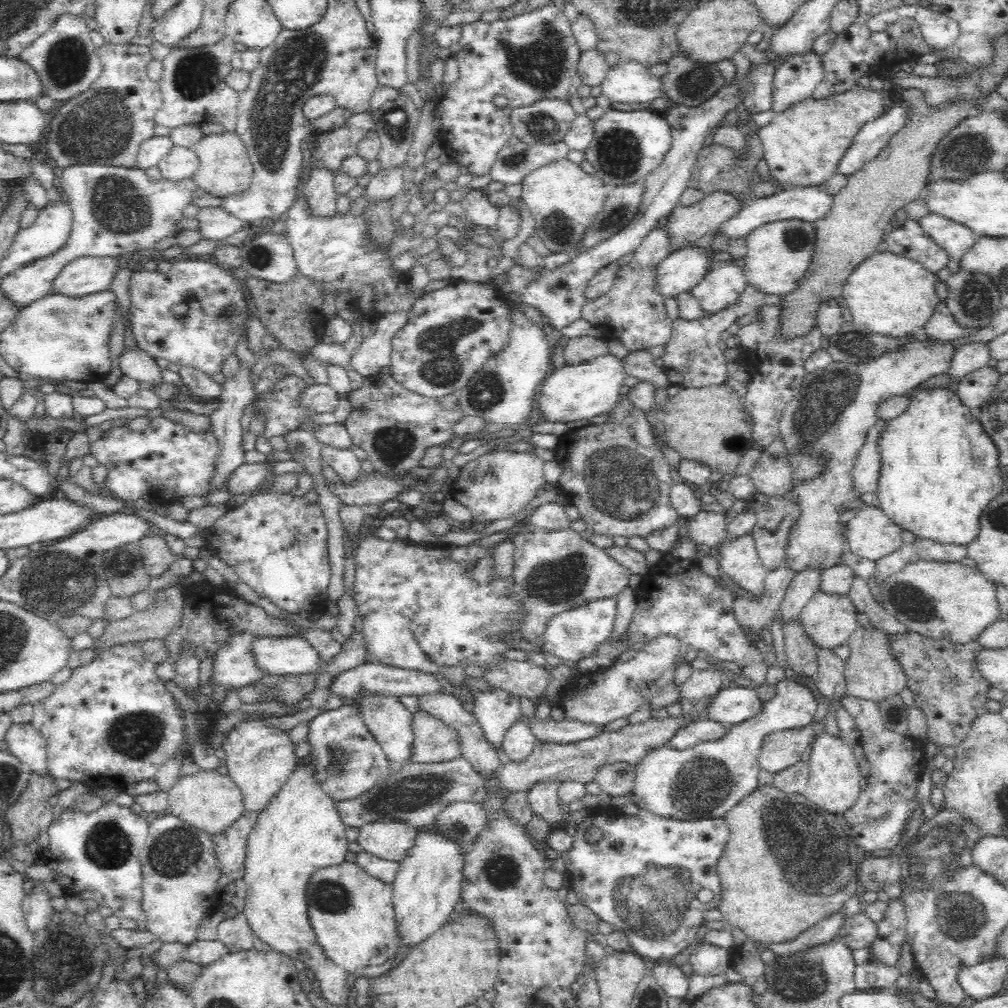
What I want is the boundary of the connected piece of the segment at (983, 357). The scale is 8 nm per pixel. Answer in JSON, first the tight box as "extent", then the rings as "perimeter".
{"extent":[948,341,991,380],"perimeter":[[[971,341],[961,343],[956,348],[956,356],[952,359],[952,366],[948,373],[959,380],[962,376],[986,366],[991,358],[990,342]]]}

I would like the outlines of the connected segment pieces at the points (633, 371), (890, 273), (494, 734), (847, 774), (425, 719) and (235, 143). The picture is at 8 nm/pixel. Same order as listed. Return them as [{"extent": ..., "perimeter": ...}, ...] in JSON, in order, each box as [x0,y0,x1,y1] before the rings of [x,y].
[{"extent":[620,351,668,388],"perimeter":[[[631,351],[626,358],[620,360],[624,376],[633,380],[647,380],[657,388],[668,388],[668,381],[660,367],[655,366],[654,358],[646,351]]]},{"extent":[841,251,939,339],"perimeter":[[[889,251],[874,252],[854,268],[844,284],[841,296],[845,298],[853,318],[851,322],[844,322],[844,324],[852,323],[855,330],[856,328],[868,330],[868,332],[880,334],[885,338],[902,339],[919,333],[932,316],[934,307],[939,301],[934,285],[936,278],[936,274],[929,272],[911,258],[900,257]]]},{"extent":[472,689,521,749],"perimeter":[[[504,689],[474,692],[472,714],[494,749],[521,716],[520,699]]]},{"extent":[804,733,862,817],"perimeter":[[[827,733],[817,738],[813,746],[809,781],[804,795],[810,804],[817,805],[824,812],[838,817],[840,814],[845,815],[857,803],[861,793],[859,780],[862,776],[852,753],[852,746],[844,743],[838,736],[832,737]]]},{"extent":[407,713,460,765],"perimeter":[[[414,713],[411,725],[412,745],[407,763],[424,765],[444,763],[460,755],[456,734],[428,714]]]},{"extent":[190,132,252,199],"perimeter":[[[234,132],[202,135],[190,148],[198,160],[198,168],[190,181],[196,189],[202,189],[214,198],[224,199],[228,194],[240,192],[252,178],[252,165],[242,139]]]}]

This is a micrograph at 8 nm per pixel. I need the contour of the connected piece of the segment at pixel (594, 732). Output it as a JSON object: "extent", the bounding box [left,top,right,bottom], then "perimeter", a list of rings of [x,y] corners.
{"extent":[529,717,606,744],"perimeter":[[[551,717],[545,720],[529,719],[538,741],[546,740],[560,744],[571,744],[592,740],[600,734],[606,734],[606,728],[601,725],[585,724],[574,720],[560,720],[556,722]]]}

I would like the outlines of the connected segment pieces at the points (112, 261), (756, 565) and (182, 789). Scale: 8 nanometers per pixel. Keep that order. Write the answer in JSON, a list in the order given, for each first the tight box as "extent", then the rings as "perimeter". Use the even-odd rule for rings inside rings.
[{"extent":[48,255,121,298],"perimeter":[[[81,255],[72,259],[53,279],[48,296],[84,298],[109,291],[121,258]]]},{"extent":[718,535,767,597],"perimeter":[[[752,535],[734,540],[720,550],[718,568],[721,576],[733,586],[744,588],[748,597],[763,596],[767,570],[760,562],[756,549],[752,544]]]},{"extent":[168,768,246,835],"perimeter":[[[208,768],[200,769],[185,777],[181,776],[180,780],[168,791],[168,800],[174,816],[209,835],[224,832],[228,826],[241,818],[246,810],[242,791],[229,775],[222,775]]]}]

